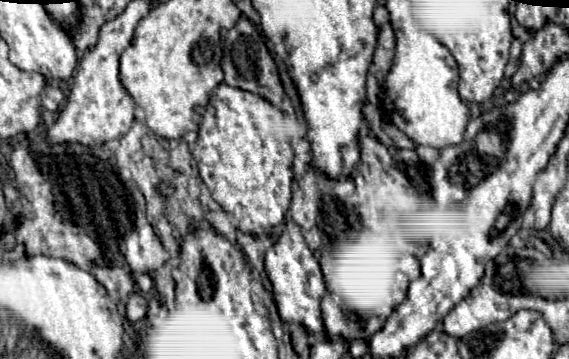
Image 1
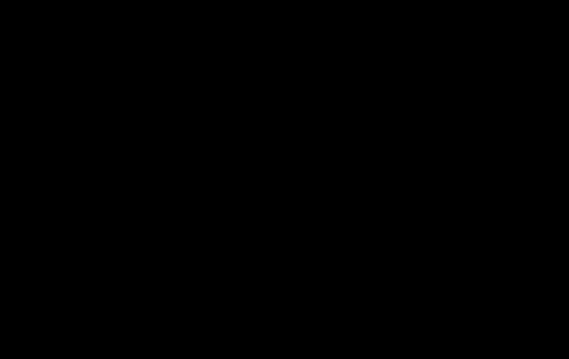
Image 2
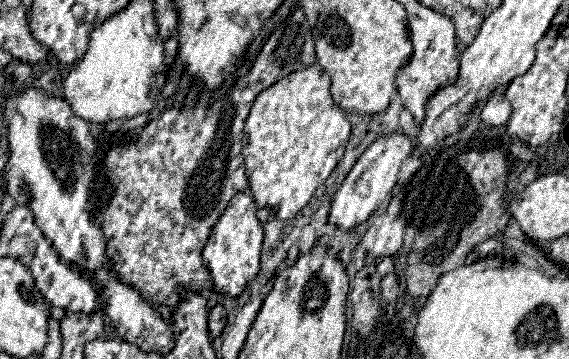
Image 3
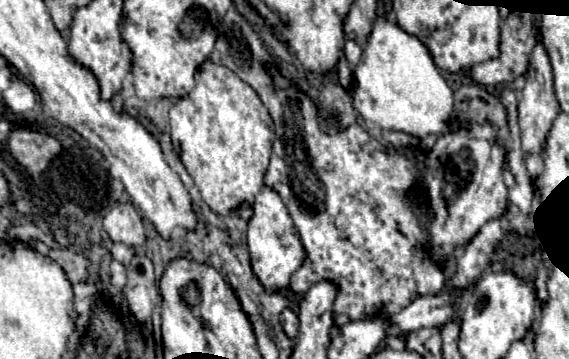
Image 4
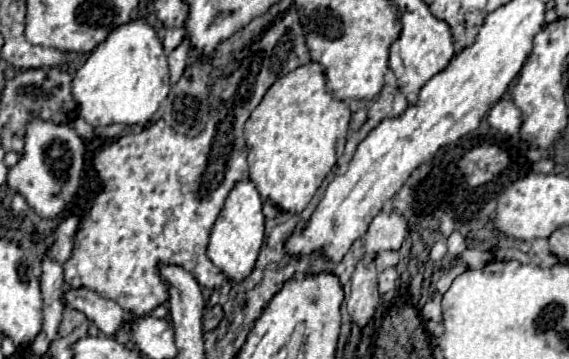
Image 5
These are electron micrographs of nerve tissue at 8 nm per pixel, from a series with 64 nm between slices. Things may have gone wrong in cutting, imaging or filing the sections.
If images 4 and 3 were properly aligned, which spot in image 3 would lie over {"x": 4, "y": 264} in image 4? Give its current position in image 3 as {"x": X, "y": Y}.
{"x": 503, "y": 282}

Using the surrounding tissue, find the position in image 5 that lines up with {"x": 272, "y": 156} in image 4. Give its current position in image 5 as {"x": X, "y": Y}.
{"x": 244, "y": 154}

